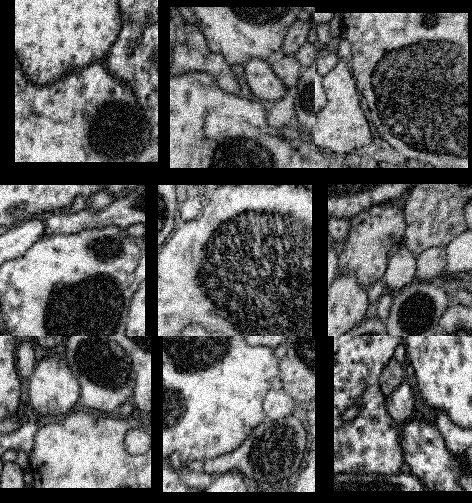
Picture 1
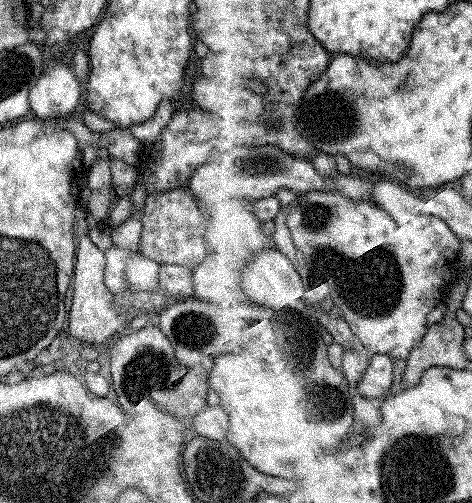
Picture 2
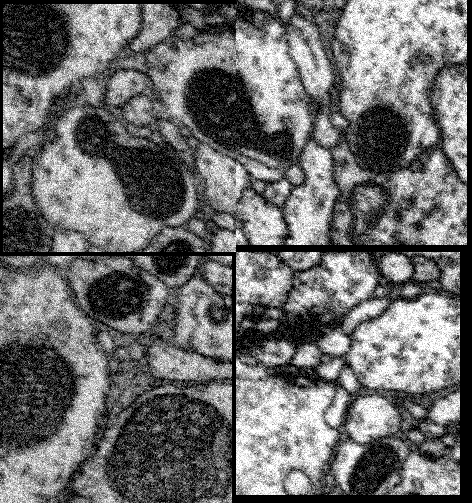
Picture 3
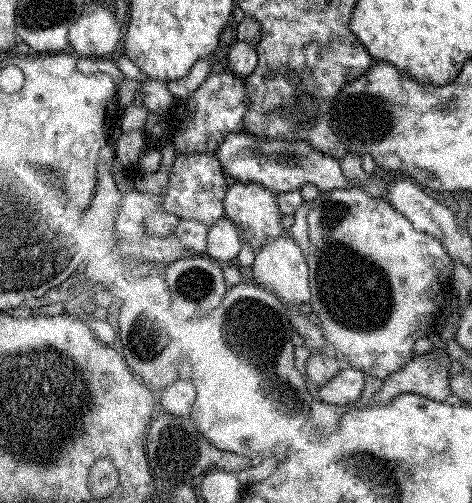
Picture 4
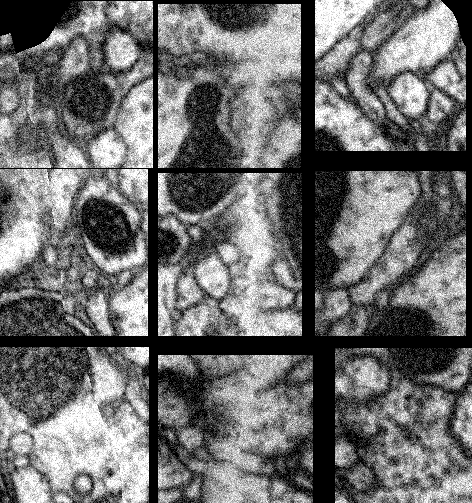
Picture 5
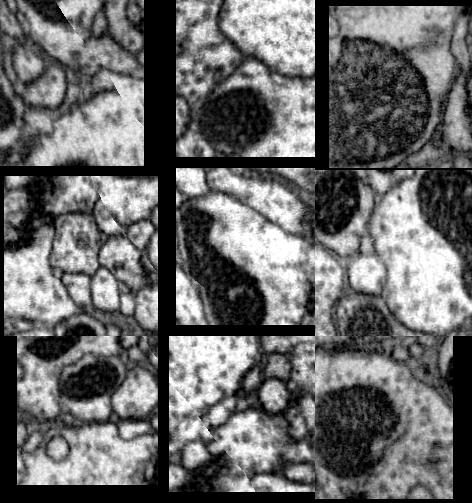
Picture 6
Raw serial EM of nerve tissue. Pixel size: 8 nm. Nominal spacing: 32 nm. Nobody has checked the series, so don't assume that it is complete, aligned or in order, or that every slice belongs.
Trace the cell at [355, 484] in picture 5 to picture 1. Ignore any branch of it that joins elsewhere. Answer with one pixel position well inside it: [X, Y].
[391, 375]

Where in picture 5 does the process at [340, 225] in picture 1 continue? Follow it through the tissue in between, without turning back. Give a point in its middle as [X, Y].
[270, 294]

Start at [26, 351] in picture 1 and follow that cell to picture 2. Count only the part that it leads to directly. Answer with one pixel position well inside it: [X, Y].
[80, 62]

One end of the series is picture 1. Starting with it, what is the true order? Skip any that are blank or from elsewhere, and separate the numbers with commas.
1, 2, 4, 3, 6, 5

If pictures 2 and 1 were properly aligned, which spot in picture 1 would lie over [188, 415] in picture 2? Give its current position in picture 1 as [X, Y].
[300, 398]

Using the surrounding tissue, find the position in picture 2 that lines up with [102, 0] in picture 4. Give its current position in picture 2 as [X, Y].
[61, 54]

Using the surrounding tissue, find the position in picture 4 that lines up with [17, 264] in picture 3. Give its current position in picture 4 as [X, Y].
[149, 438]

